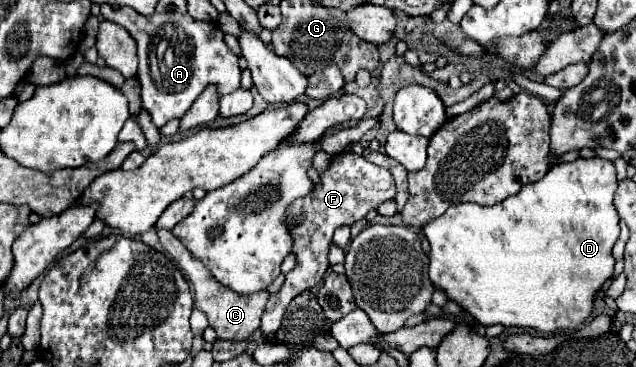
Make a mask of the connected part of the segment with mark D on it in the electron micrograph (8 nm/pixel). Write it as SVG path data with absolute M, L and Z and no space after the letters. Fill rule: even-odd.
M594 157L594 159L578 159L574 163L558 163L548 169L548 173L532 183L526 185L518 195L512 195L492 207L482 207L482 205L472 205L472 203L460 203L452 205L444 215L436 217L434 221L428 221L428 225L422 227L428 243L430 243L430 281L434 289L440 289L446 293L446 297L454 303L458 303L464 311L468 311L482 327L488 325L504 325L504 327L532 327L540 333L554 333L554 331L566 331L566 329L578 329L590 315L594 307L594 297L604 285L606 279L614 275L614 257L612 257L612 247L620 235L618 227L618 211L614 207L614 193L618 189L618 179L616 179L616 169L612 161Z

